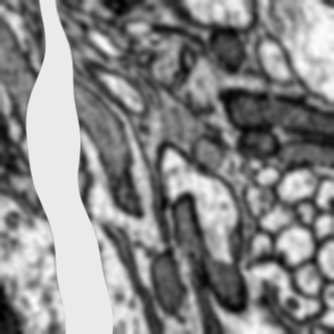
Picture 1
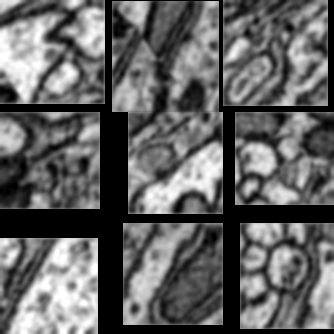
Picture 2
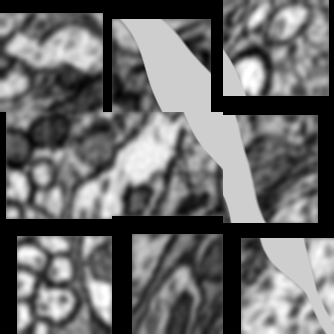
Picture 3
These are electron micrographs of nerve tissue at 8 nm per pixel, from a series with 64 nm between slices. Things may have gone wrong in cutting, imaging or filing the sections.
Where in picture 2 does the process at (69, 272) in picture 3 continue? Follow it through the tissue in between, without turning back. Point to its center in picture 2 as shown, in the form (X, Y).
(296, 234)

